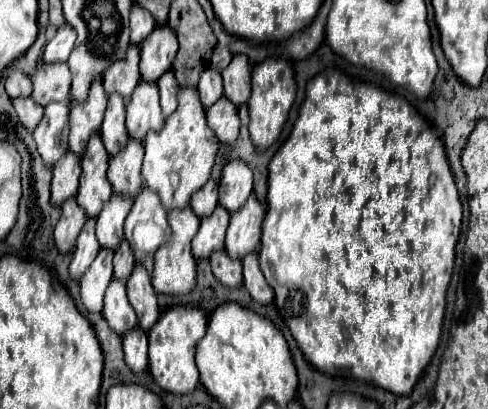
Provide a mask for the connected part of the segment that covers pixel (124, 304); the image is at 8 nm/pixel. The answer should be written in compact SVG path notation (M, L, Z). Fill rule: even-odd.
M115 278L111 280L105 292L103 316L117 334L125 334L129 328L137 326L137 316L127 300L127 288L123 280L115 280Z

